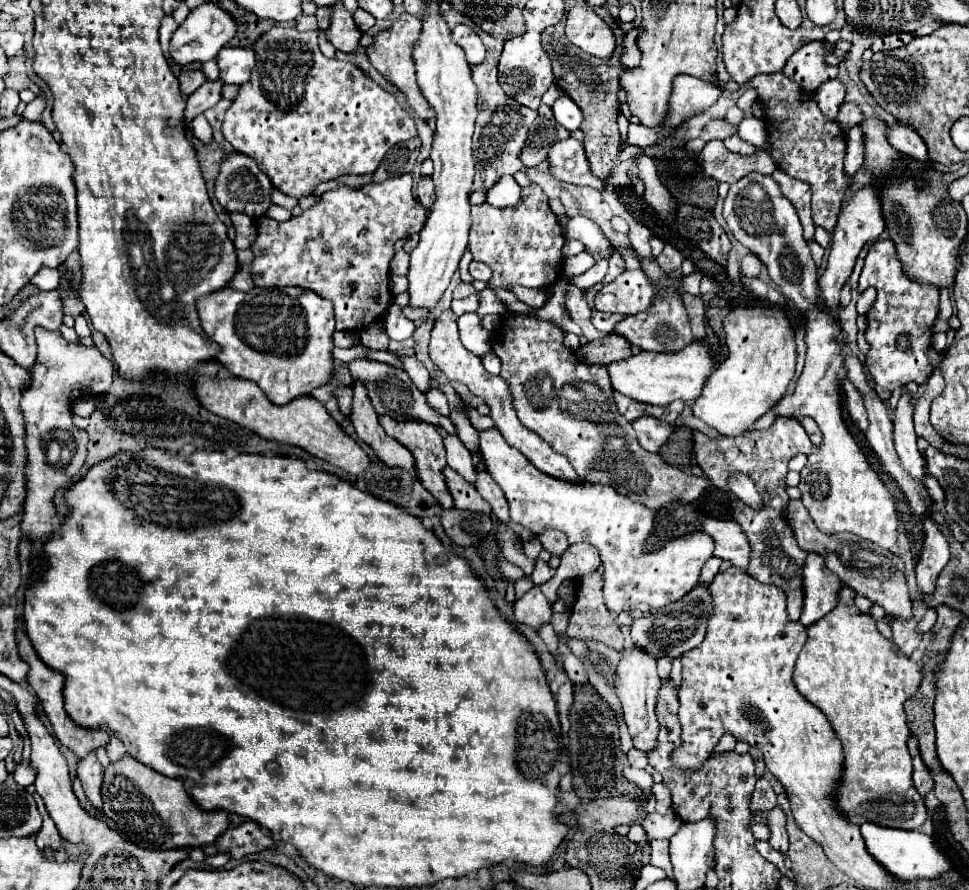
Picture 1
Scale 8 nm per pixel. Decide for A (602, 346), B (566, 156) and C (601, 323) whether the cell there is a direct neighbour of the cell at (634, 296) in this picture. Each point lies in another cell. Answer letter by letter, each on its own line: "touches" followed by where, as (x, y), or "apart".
A: apart
B: apart
C: touches (610, 312)

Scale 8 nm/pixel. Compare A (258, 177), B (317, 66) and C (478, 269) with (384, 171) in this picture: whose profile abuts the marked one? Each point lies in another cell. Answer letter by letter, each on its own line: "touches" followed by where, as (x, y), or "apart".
A: apart
B: touches (390, 148)
C: apart

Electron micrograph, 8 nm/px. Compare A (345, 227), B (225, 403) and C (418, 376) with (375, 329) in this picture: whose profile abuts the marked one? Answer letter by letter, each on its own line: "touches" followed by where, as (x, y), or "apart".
A: touches (370, 324)
B: apart
C: apart

